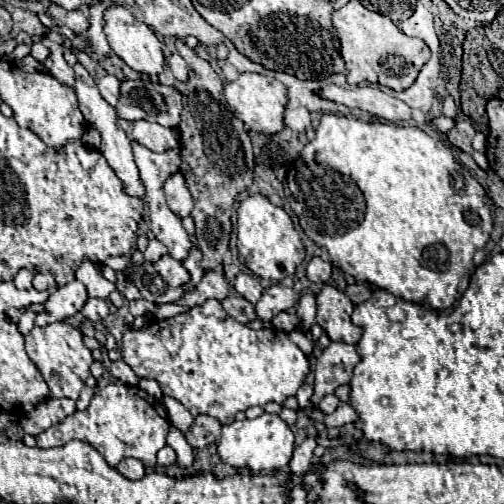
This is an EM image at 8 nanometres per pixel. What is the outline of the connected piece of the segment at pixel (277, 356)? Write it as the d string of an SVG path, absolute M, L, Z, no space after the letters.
M207 299L203 305L191 307L187 313L175 315L163 321L151 321L145 329L131 329L121 339L121 355L129 367L145 379L155 379L163 395L183 403L191 415L215 417L221 425L229 425L235 413L253 405L265 405L269 401L283 403L295 395L305 375L309 373L309 361L305 353L289 341L285 331L275 327L249 329L243 323L231 319L217 299Z

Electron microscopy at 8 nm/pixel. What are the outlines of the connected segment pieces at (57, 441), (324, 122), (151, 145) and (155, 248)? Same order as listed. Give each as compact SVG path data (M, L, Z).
M113 383L103 387L85 411L77 411L63 421L51 425L41 431L37 439L37 447L55 447L65 445L73 439L85 441L95 447L109 467L115 467L125 457L135 457L143 461L145 467L155 467L157 451L165 447L165 435L169 431L169 419L165 407L159 399L147 395L139 387L129 387L125 383Z
M329 113L329 115L321 117L321 123L315 131L315 139L309 141L305 145L305 149L301 151L301 161L305 165L299 171L297 183L299 183L299 189L303 191L303 197L305 197L305 211L301 215L303 231L319 247L325 247L329 251L331 261L335 265L339 265L343 273L353 275L357 281L373 283L373 285L385 289L387 293L401 297L405 301L419 303L419 305L427 303L434 310L449 309L455 303L459 281L473 269L473 255L475 255L477 249L481 249L487 243L489 233L493 229L493 219L491 219L489 209L487 209L487 197L485 197L483 187L467 171L461 169L461 165L453 159L453 153L447 145L443 145L441 141L435 141L433 137L429 137L427 133L423 133L417 127L381 123L381 121L365 123L365 121L359 121L359 119L349 119L349 117L343 117L343 115Z
M135 121L133 123L133 139L141 143L143 147L151 151L167 151L177 145L177 139L173 135L173 129L163 127L159 123L149 123L149 121Z
M151 239L143 255L145 255L145 261L149 261L149 263L151 263L153 259L159 259L163 253L167 253L167 247L165 247L161 241L157 241L157 239Z

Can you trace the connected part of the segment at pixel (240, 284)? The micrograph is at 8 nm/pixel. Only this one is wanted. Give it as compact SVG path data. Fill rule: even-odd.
M239 273L237 275L235 289L237 289L239 295L243 295L251 303L257 303L261 299L261 293L263 293L263 285L259 283L259 279L249 275L249 273Z

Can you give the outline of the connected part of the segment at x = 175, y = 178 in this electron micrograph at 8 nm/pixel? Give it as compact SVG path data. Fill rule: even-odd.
M175 173L171 175L171 179L165 181L165 195L167 195L167 203L171 207L171 211L185 219L191 209L193 209L193 199L191 199L191 193L189 189L185 187L185 179L181 173Z

